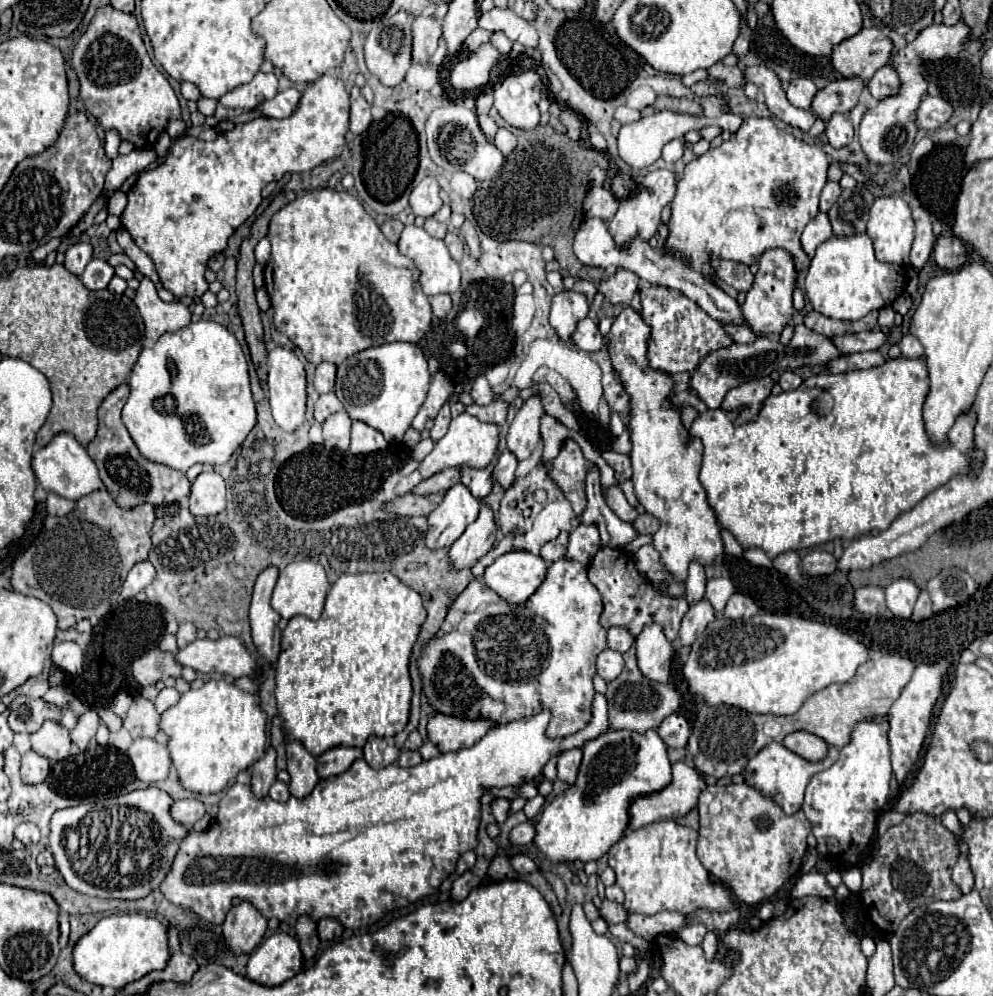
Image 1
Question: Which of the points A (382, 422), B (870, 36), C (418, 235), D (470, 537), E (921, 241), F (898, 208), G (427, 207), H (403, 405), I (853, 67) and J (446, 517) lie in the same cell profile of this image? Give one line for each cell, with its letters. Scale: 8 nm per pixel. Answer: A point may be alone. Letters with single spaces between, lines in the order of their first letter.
A H
B I
C
D
E
F
G
J

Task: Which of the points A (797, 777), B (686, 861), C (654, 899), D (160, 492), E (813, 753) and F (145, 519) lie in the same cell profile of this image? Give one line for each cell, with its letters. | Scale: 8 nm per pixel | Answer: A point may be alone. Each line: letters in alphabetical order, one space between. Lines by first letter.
A
B C
D
E
F

